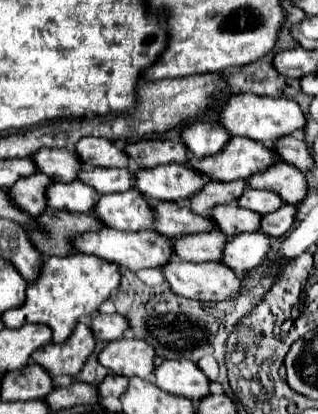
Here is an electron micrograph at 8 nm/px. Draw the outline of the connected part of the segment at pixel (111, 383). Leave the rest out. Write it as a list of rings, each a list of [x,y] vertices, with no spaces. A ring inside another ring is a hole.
[[[109,373],[109,375],[97,385],[99,397],[107,397],[107,395],[121,397],[121,395],[123,395],[123,389],[127,389],[127,377],[115,375],[115,373]]]

